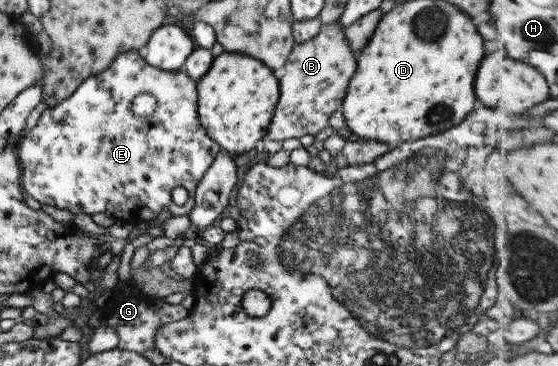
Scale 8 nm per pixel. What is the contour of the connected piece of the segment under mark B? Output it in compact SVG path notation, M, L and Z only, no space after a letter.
M337 23L321 24L319 32L301 44L291 46L285 60L284 74L278 80L279 96L266 134L269 139L282 141L314 135L328 126L329 114L341 106L349 80L356 70L357 54L345 44L343 26Z

